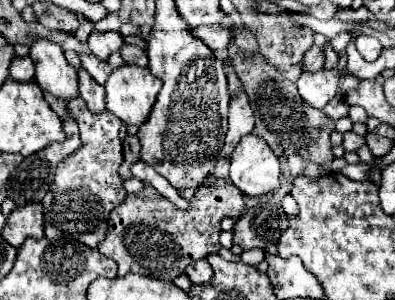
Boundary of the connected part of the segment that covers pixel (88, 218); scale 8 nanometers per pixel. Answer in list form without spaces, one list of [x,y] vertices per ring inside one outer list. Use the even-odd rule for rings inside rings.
[[[80,97],[68,103],[68,111],[80,125],[82,145],[68,159],[60,161],[56,167],[52,189],[42,199],[44,205],[44,235],[46,239],[74,239],[90,249],[98,249],[98,243],[104,239],[104,231],[108,229],[108,217],[116,205],[120,205],[126,197],[124,179],[118,169],[124,163],[122,141],[118,137],[118,129],[122,125],[116,115],[110,111],[92,113],[86,109]]]

